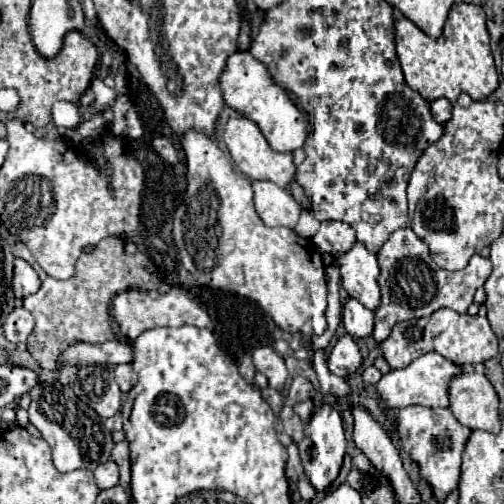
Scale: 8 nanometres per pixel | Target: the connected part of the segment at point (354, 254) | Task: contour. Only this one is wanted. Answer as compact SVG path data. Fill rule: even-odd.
M356 243L348 253L338 257L340 277L346 293L358 299L368 309L376 311L380 307L380 287L378 287L378 261L376 255L368 253L364 245Z

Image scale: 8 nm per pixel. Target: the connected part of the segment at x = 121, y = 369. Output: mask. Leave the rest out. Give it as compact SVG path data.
M118 365L118 367L114 369L114 379L116 379L116 383L120 385L120 389L122 389L124 393L128 393L128 391L136 385L136 381L138 381L132 365Z

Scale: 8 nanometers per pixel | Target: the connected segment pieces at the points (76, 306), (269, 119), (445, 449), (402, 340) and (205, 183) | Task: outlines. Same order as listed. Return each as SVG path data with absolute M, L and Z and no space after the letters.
M120 237L102 239L90 253L80 255L80 259L76 261L76 273L66 281L58 281L46 275L22 241L14 245L14 255L28 261L42 279L40 291L24 297L24 307L36 317L36 325L26 341L28 351L36 359L36 363L42 369L52 371L62 385L72 385L78 373L78 365L60 363L60 355L66 347L74 343L98 345L114 339L112 317L110 317L112 299L128 289L142 289L142 291L158 289L156 265L144 253L134 253L134 255L126 253L124 245L126 245L124 239Z
M234 51L226 59L226 67L220 73L220 91L228 107L242 113L246 119L252 119L260 127L262 135L266 137L266 141L274 151L284 153L304 145L308 127L304 115L292 103L288 91L274 81L268 67L262 61L254 59L250 51Z
M404 407L396 409L396 435L400 439L402 451L418 465L420 479L428 483L432 495L438 503L444 503L446 497L458 487L460 481L460 459L470 437L470 429L460 425L450 409L442 409L442 417L434 415L426 407Z
M438 309L424 321L400 321L394 325L388 339L378 343L382 357L388 361L392 369L404 369L416 357L436 351L442 357L450 359L452 363L474 367L476 363L488 361L490 357L498 355L498 337L492 333L490 323L486 317L480 315L462 315L452 309Z
M186 133L182 135L182 147L184 147L184 153L186 153L186 181L188 181L188 189L186 189L186 205L180 205L174 213L174 229L172 229L172 237L174 237L174 243L178 247L178 253L180 253L180 259L182 259L182 265L198 279L198 283L202 285L210 285L214 289L226 289L230 293L236 293L236 295L244 295L244 297L250 297L254 299L272 319L274 323L286 331L286 333L300 333L302 335L302 347L308 347L312 337L318 337L326 331L326 275L324 275L324 261L322 261L322 255L320 251L314 247L314 243L310 239L302 239L300 237L300 243L298 243L298 235L288 229L288 227L268 227L260 221L260 217L256 215L254 211L254 203L252 203L252 185L250 185L250 179L246 179L242 173L234 173L234 167L232 167L232 159L230 157L224 157L222 149L208 137L204 137L202 133Z

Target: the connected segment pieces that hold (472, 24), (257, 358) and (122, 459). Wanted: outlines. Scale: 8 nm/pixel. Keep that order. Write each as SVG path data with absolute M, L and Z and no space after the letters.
M456 3L446 21L444 33L438 39L422 33L410 19L396 21L396 53L402 63L402 71L408 87L418 91L426 101L446 97L454 103L460 93L468 93L472 99L486 99L498 89L498 73L490 51L490 35L486 29L486 15L480 5Z
M258 347L258 349L254 351L252 359L254 359L256 369L258 369L262 375L266 375L268 385L274 387L276 391L282 391L282 389L284 389L284 383L286 383L286 379L288 379L284 359L282 359L272 347Z
M116 443L112 449L112 461L120 467L120 485L124 489L130 487L130 449L128 443Z

